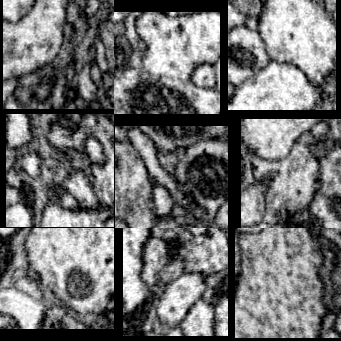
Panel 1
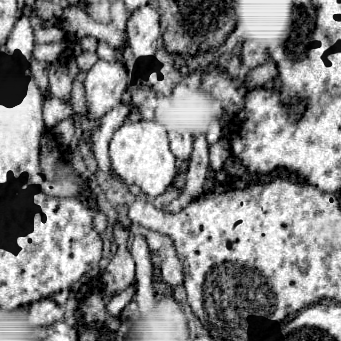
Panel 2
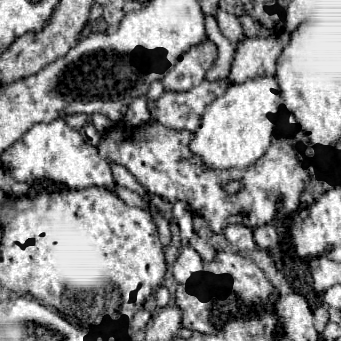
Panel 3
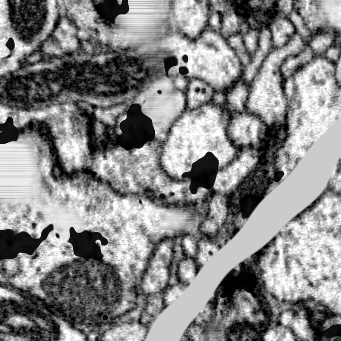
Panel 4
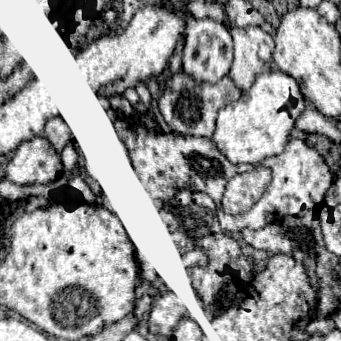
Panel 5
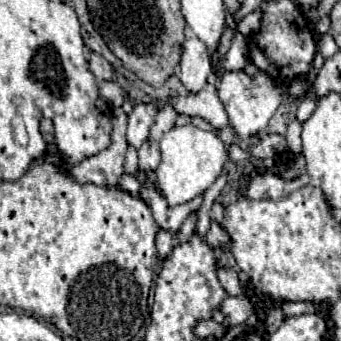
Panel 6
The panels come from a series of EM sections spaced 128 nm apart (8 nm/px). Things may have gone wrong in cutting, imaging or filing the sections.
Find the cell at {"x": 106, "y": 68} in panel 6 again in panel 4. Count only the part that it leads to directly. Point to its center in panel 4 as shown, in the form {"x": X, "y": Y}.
{"x": 64, "y": 42}

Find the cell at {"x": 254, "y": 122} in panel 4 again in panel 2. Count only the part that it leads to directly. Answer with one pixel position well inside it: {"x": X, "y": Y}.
{"x": 101, "y": 134}

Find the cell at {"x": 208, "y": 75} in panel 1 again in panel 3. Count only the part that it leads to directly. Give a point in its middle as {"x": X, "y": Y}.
{"x": 190, "y": 70}

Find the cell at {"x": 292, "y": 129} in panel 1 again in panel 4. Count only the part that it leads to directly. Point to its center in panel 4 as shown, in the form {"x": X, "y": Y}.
{"x": 200, "y": 144}

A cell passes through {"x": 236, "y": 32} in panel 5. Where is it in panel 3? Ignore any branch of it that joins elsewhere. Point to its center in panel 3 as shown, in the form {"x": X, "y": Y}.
{"x": 254, "y": 56}

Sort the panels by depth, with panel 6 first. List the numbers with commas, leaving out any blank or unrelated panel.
6, 2, 4, 3, 5, 1

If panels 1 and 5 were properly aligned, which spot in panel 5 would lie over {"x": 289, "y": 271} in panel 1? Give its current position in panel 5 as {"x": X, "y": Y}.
{"x": 295, "y": 268}

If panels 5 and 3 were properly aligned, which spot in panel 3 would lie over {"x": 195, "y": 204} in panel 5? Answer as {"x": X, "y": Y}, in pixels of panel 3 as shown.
{"x": 181, "y": 209}

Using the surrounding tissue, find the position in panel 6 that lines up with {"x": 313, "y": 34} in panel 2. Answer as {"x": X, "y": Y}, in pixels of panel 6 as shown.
{"x": 27, "y": 34}

